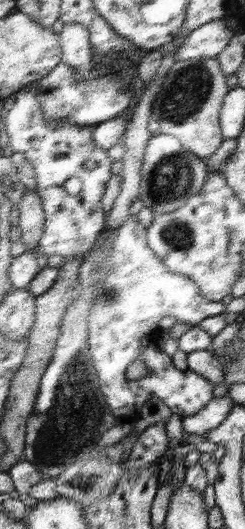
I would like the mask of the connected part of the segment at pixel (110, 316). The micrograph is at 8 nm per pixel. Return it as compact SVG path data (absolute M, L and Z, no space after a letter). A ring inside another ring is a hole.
M130 216L118 229L112 246L108 248L104 243L97 245L96 249L90 251L88 256L84 258L79 269L81 288L94 295L88 317L88 345L91 347L92 363L97 371L100 391L107 399L112 415L117 417L119 421L137 421L141 417L140 410L147 399L152 396L163 401L173 413L182 417L198 413L213 398L214 384L212 382L191 368L186 370L176 368L172 358L159 350L158 343L161 331L158 323L164 317L175 317L177 321L196 326L204 319L222 314L226 305L221 301L213 302L206 299L192 280L170 272L166 265L148 248L146 235L146 227L142 227L134 216ZM138 360L146 364L147 374L137 380L132 380L126 377L126 370L133 361Z

